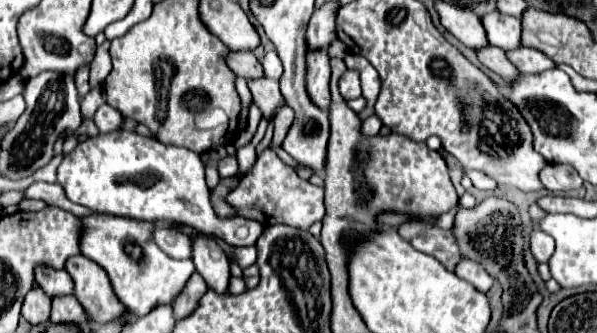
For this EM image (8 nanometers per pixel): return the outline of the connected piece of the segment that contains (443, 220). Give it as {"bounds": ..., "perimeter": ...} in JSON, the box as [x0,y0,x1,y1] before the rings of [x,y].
{"bounds":[435,202,460,230],"perimeter":[[[460,202],[456,204],[450,211],[440,215],[437,220],[435,221],[435,225],[439,226],[440,228],[450,230],[453,225],[454,217],[460,207]]]}

